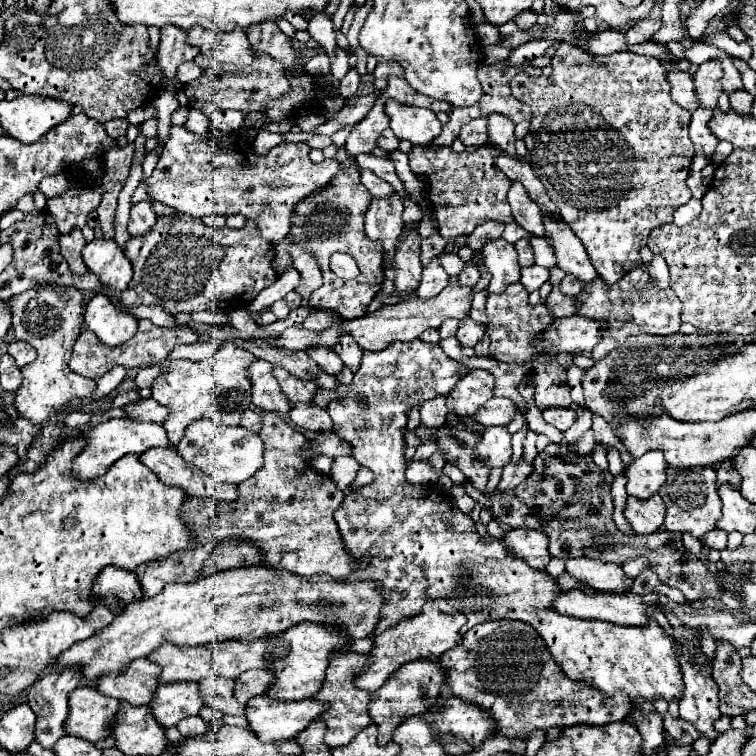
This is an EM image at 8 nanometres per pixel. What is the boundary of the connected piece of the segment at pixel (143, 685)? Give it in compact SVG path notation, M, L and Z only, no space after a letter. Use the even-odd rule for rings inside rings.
M135 659L131 665L125 667L125 671L99 677L97 689L107 697L129 701L135 707L149 705L157 689L159 673L159 665L147 659Z

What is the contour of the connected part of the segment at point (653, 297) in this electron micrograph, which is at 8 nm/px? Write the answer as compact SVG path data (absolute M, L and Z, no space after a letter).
M655 255L651 263L625 273L625 277L619 279L619 283L615 285L607 285L603 283L603 279L597 277L593 283L587 283L585 291L577 295L577 299L581 301L581 307L577 309L579 315L605 319L609 321L608 326L611 326L607 327L601 343L593 349L593 359L605 357L605 353L611 351L607 349L611 341L625 341L629 335L637 335L637 333L673 335L681 327L681 305L677 295L669 287L667 263L659 255Z

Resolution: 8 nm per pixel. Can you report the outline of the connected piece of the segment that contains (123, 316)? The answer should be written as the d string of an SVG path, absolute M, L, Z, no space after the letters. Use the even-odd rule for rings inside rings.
M97 293L85 309L85 325L111 347L123 345L137 333L137 319L127 311L113 307L113 303Z

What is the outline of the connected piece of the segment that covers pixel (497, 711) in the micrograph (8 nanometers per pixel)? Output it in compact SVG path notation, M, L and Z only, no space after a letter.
M489 621L475 625L463 635L459 645L439 657L439 663L447 673L451 693L483 707L483 711L491 711L499 723L497 733L505 737L527 739L535 729L563 729L577 723L607 725L623 721L633 709L633 699L625 695L609 697L587 687L587 683L567 679L539 633L521 621Z

